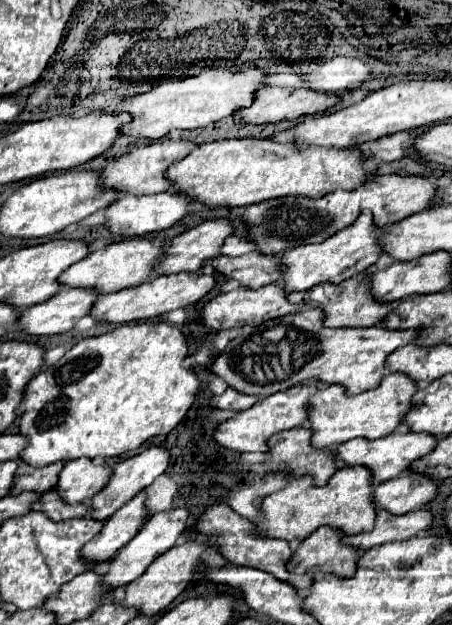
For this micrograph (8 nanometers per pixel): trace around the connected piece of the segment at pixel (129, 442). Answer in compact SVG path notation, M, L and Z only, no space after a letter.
M126 323L110 333L78 341L56 365L42 369L30 379L24 393L24 413L20 417L20 435L28 439L20 461L30 467L44 467L56 461L78 457L118 457L138 449L156 435L170 433L186 415L200 389L196 375L182 367L188 345L184 335L170 323Z

